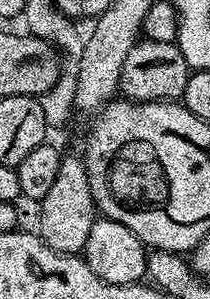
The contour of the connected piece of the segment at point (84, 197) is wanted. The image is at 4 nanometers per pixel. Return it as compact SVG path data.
M62 156L59 163L59 176L51 191L39 202L41 209L41 229L39 236L47 247L60 253L80 254L87 243L87 235L91 235L93 222L98 220L97 205L91 195L91 183L87 183L87 171L84 160L80 156Z

